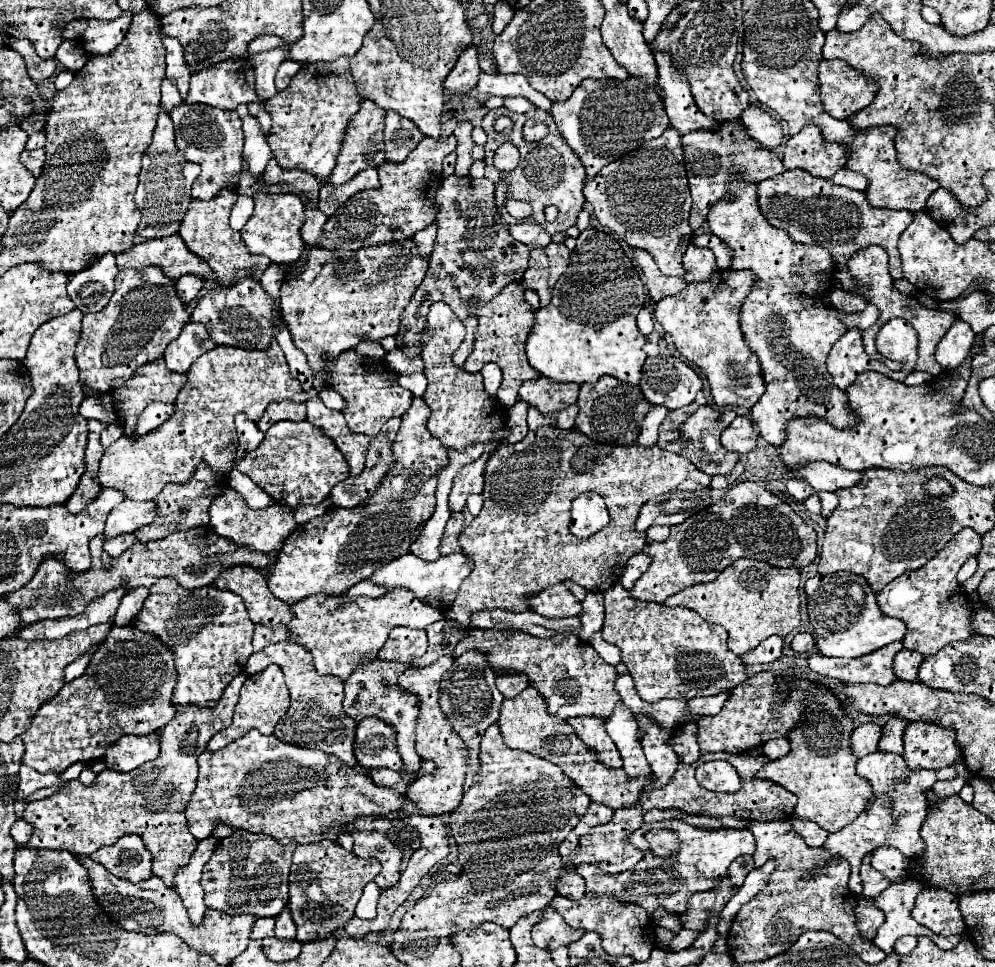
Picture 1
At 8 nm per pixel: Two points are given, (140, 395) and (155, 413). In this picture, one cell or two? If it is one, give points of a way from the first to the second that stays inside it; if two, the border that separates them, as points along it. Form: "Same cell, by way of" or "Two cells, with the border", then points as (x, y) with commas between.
Two cells, with the border (139, 435), (136, 432), (139, 417), (141, 416), (141, 413), (152, 402), (175, 403)

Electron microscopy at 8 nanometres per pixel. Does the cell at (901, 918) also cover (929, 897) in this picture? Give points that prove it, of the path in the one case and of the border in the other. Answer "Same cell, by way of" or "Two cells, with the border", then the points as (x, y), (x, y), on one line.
Two cells, with the border (924, 886), (923, 890), (916, 896), (915, 906), (911, 913), (912, 918), (918, 924), (932, 930), (934, 934), (955, 936), (965, 933)

